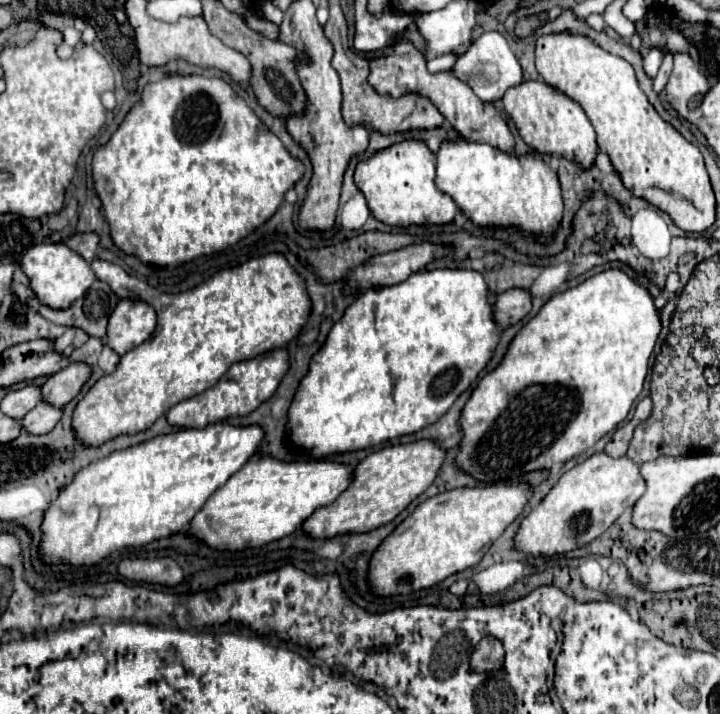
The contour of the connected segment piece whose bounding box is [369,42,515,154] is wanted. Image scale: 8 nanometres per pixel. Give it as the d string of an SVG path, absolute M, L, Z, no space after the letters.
M401 42L401 44L391 44L393 54L381 56L375 62L371 62L371 74L369 74L369 84L375 88L377 94L389 96L389 98L399 98L403 94L419 94L429 98L437 110L445 116L445 120L465 138L471 142L483 142L489 144L501 152L513 154L515 150L515 140L513 134L509 132L505 120L499 116L493 104L481 104L473 90L457 80L451 70L441 72L441 74L429 74L425 64L425 56L411 44L411 42Z

